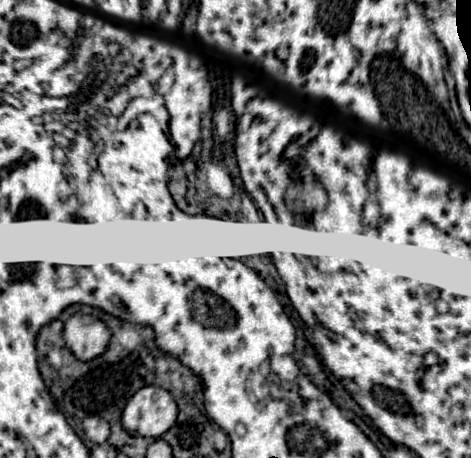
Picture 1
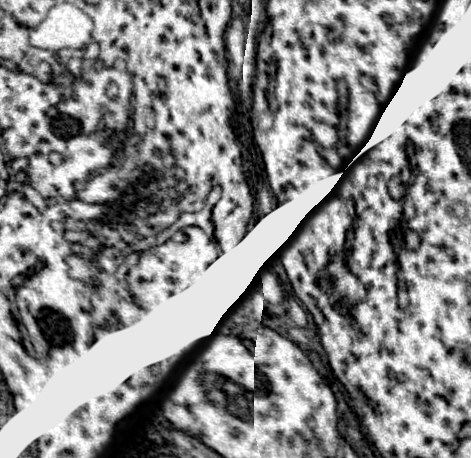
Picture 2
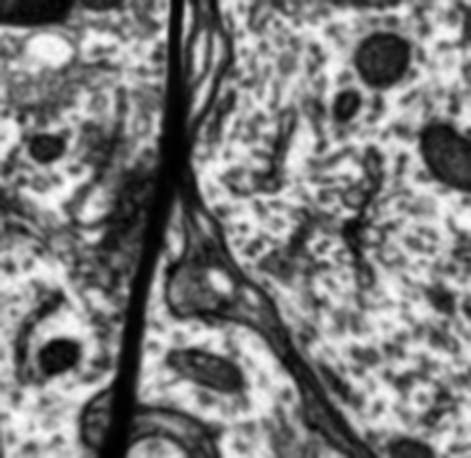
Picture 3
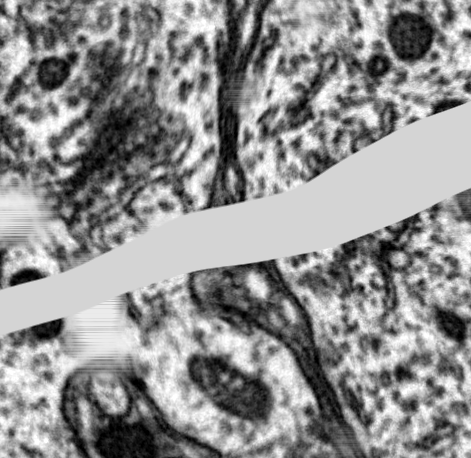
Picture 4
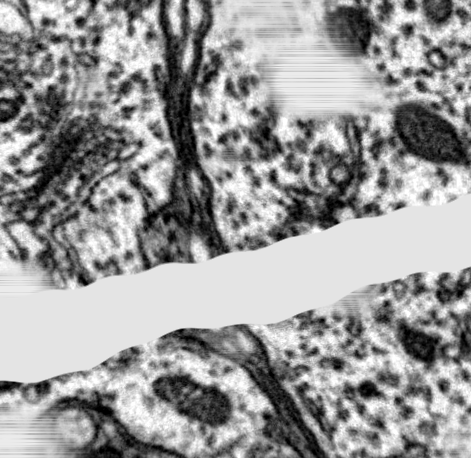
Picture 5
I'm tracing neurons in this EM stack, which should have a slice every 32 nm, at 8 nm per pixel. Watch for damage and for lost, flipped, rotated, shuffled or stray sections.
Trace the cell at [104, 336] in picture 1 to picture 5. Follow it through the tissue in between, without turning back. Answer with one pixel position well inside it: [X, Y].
[75, 427]

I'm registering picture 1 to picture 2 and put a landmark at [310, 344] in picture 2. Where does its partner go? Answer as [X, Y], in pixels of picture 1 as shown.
[269, 272]

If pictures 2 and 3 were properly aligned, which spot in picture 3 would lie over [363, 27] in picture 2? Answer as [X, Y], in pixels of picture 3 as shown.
[314, 44]

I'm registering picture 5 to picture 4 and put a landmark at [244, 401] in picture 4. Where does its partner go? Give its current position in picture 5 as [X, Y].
[203, 407]

